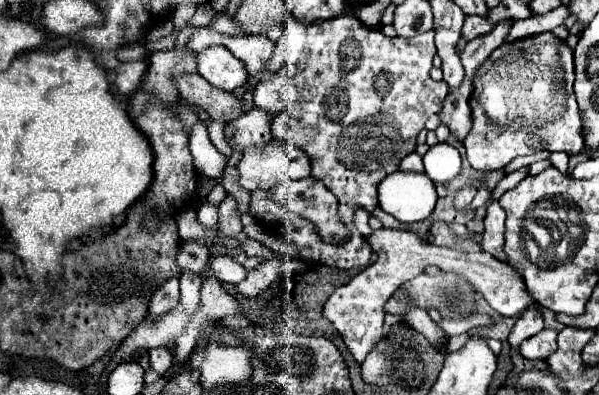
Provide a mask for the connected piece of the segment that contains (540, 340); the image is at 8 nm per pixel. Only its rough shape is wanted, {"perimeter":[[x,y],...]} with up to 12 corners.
{"perimeter":[[541,330],[519,348],[529,360],[545,360],[557,350],[557,330]]}

